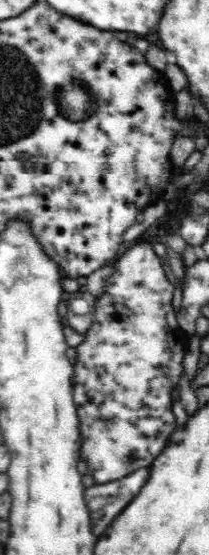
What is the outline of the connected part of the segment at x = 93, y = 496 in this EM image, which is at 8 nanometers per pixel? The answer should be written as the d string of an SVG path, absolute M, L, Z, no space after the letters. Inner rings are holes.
M149 466L118 482L85 488L84 503L91 515L92 533L101 536L109 524L123 512L125 506L129 506L131 500L139 496L139 492L143 490L151 476L152 469Z

